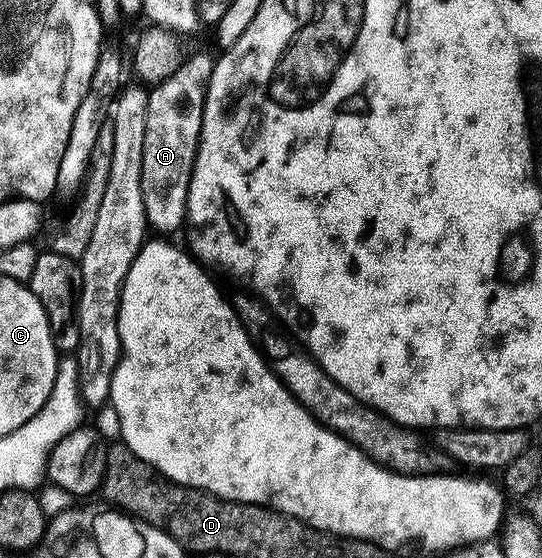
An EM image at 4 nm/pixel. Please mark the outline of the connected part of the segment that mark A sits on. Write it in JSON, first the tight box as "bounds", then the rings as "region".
{"bounds":[141,56,215,235],"region":[[[212,56],[192,57],[184,62],[184,72],[178,71],[168,81],[149,89],[147,135],[143,135],[141,190],[145,224],[152,232],[154,229],[157,235],[169,235],[165,233],[175,232],[187,221],[185,200],[189,194],[189,180],[193,174],[193,160],[197,158],[197,139],[201,135],[201,120],[205,110],[204,92],[200,88],[193,89],[193,85],[208,86],[215,64]]]}

